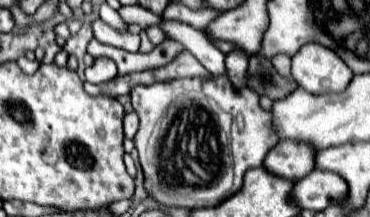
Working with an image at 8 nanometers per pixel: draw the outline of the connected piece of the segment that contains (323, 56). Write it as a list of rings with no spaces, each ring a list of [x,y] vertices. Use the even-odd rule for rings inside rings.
[[[305,43],[293,55],[291,77],[313,95],[341,93],[353,79],[353,71],[333,49],[321,43]]]

